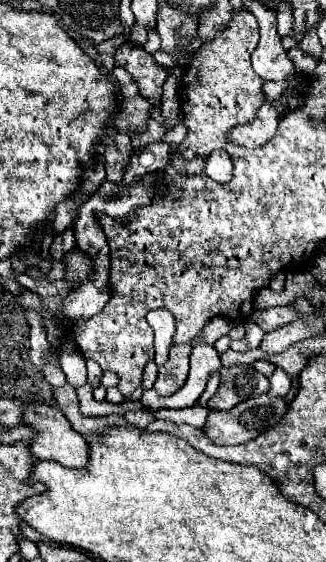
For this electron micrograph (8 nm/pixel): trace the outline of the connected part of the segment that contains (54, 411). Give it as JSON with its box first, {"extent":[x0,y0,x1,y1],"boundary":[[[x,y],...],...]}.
{"extent":[23,403,87,469],"boundary":[[[29,403],[25,407],[23,413],[23,421],[35,429],[35,437],[31,439],[31,453],[35,457],[43,459],[55,459],[65,467],[75,467],[75,469],[83,469],[87,465],[87,441],[83,439],[83,435],[79,435],[67,421],[67,417],[63,415],[63,411],[59,407],[49,407],[43,403]]]}

